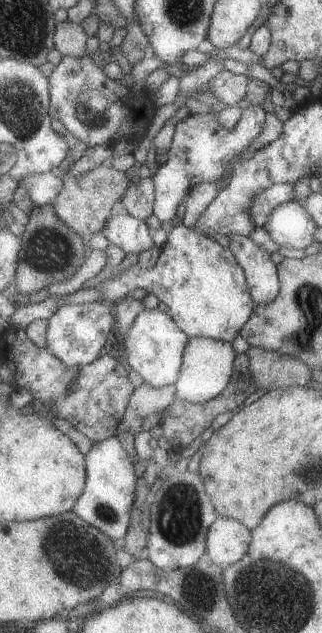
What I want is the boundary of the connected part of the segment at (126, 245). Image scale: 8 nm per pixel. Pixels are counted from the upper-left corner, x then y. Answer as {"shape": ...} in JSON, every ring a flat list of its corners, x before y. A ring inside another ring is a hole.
{"shape":[[124,210,109,220,108,226,102,233,109,244,119,247,128,254,140,256,144,251,156,246,150,226,144,220,131,216]]}

